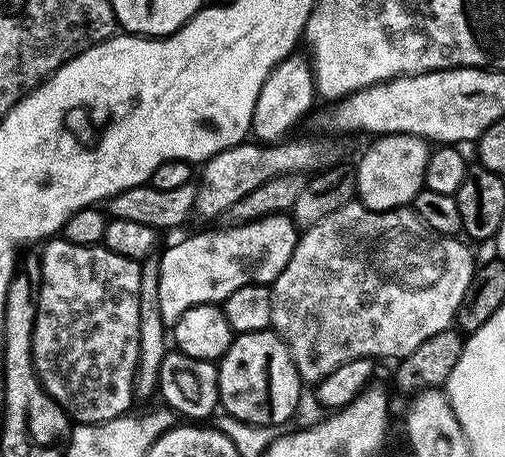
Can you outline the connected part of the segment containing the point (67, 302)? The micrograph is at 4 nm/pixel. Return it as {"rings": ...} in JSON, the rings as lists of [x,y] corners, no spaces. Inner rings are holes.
{"rings":[[[53,237],[43,244],[44,252],[38,255],[40,260],[40,288],[38,289],[38,313],[34,317],[34,333],[32,334],[32,367],[44,391],[60,408],[67,413],[69,419],[77,424],[104,423],[120,415],[129,414],[133,391],[135,389],[136,367],[139,365],[139,279],[140,263],[130,257],[122,257],[106,246],[87,247],[74,245],[62,237]]]}

